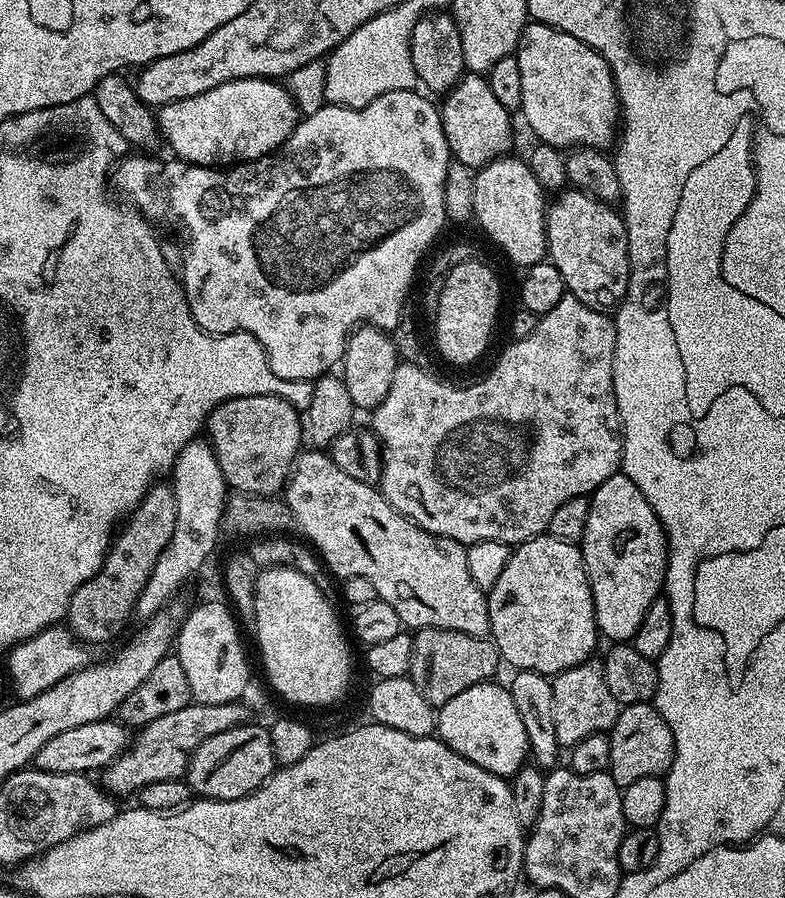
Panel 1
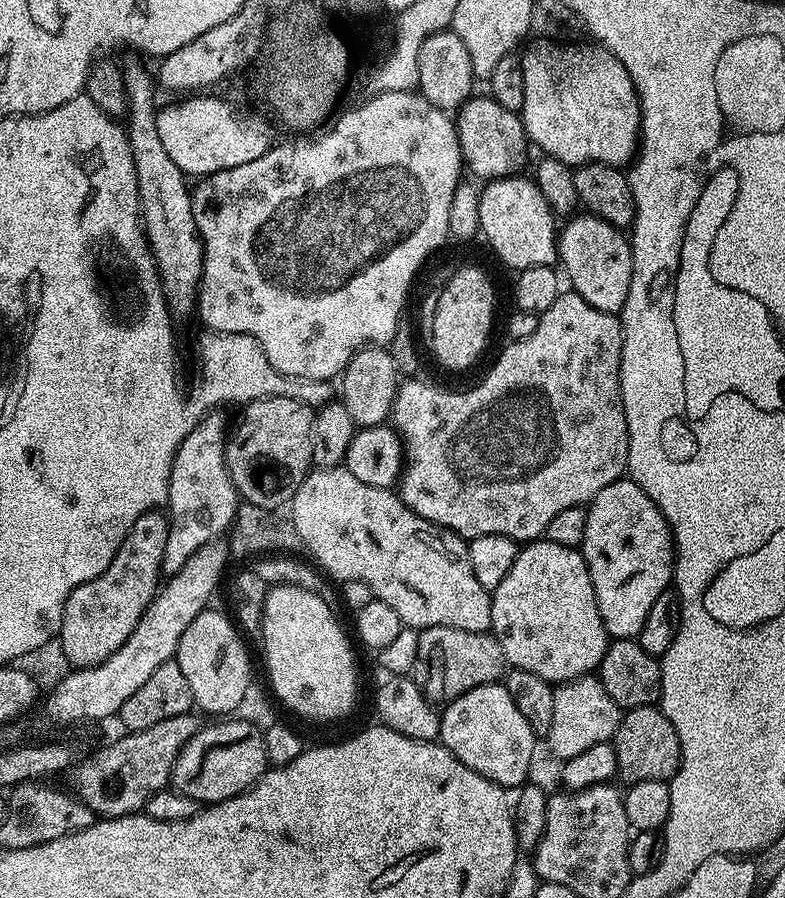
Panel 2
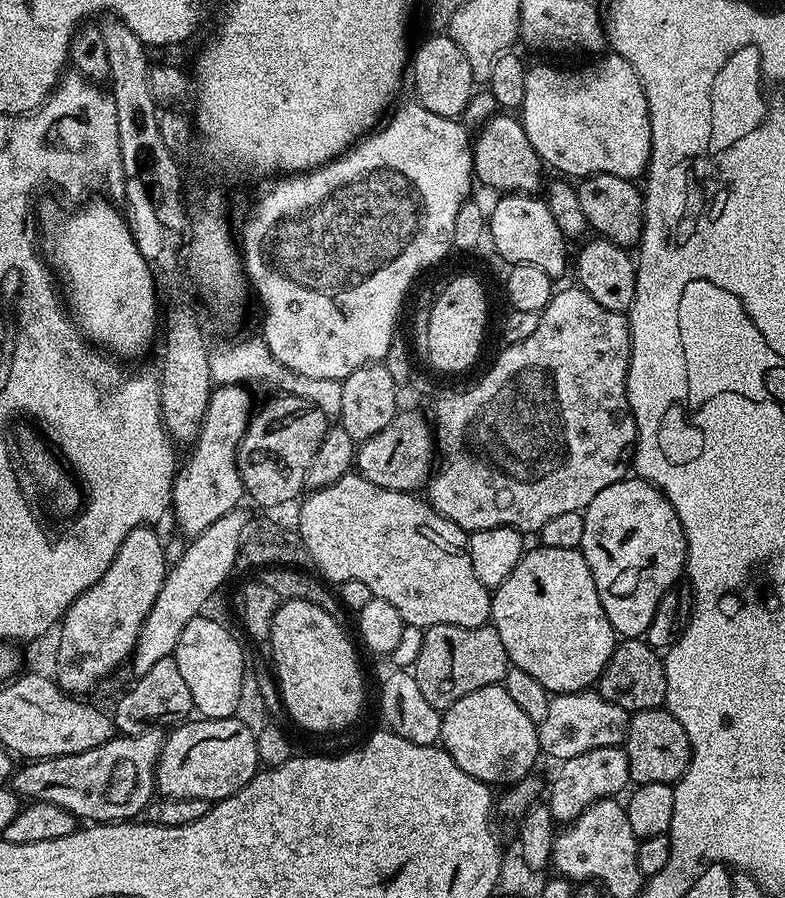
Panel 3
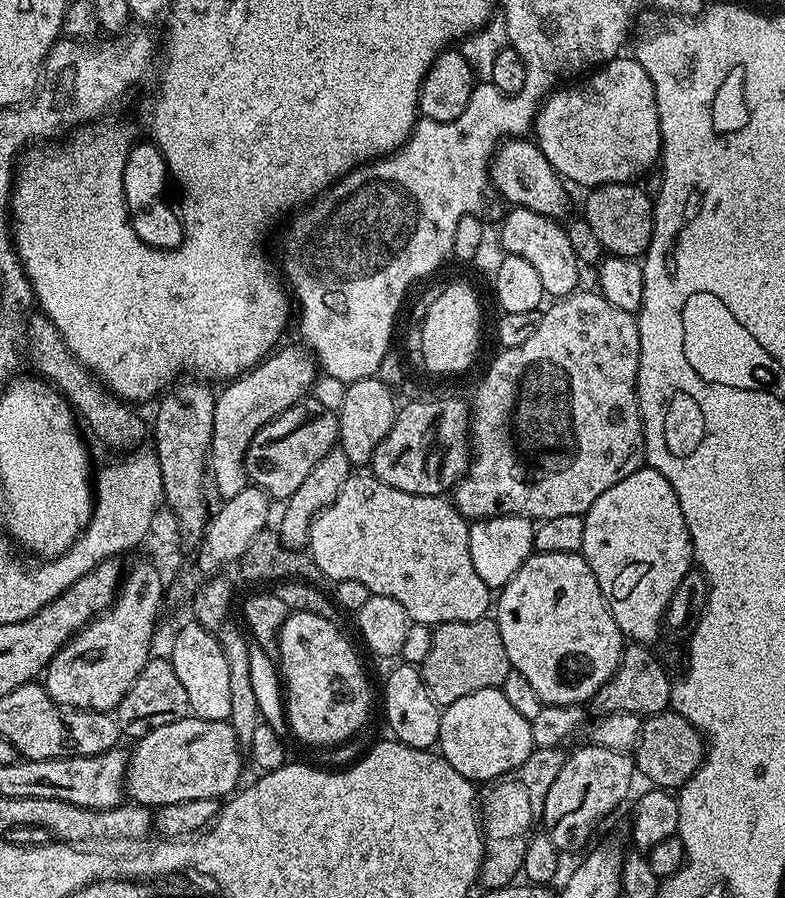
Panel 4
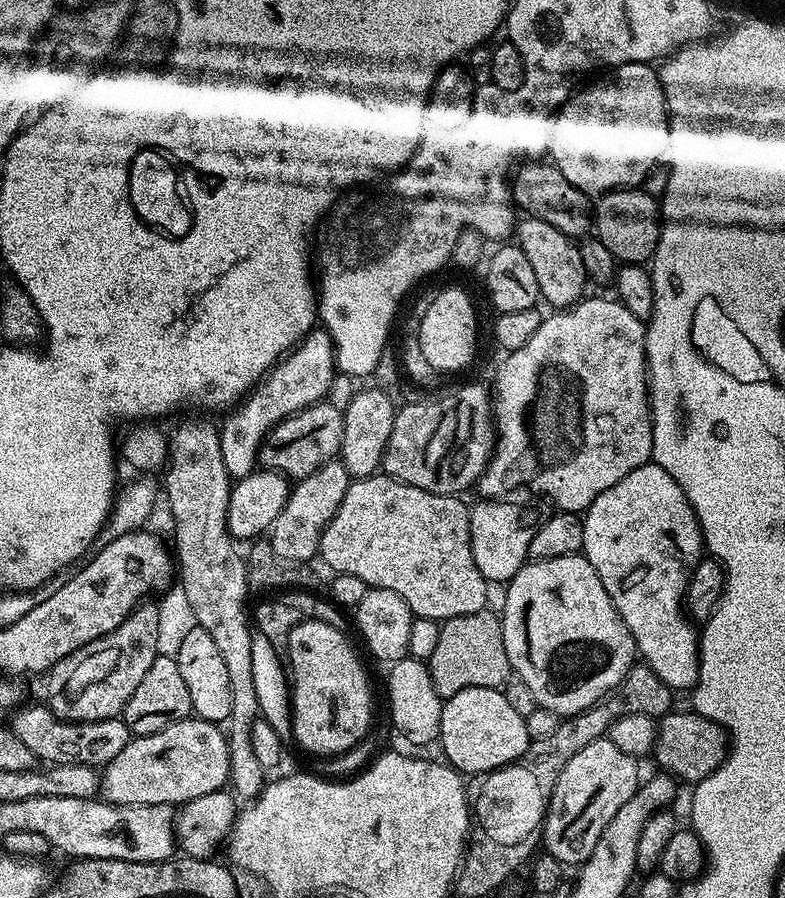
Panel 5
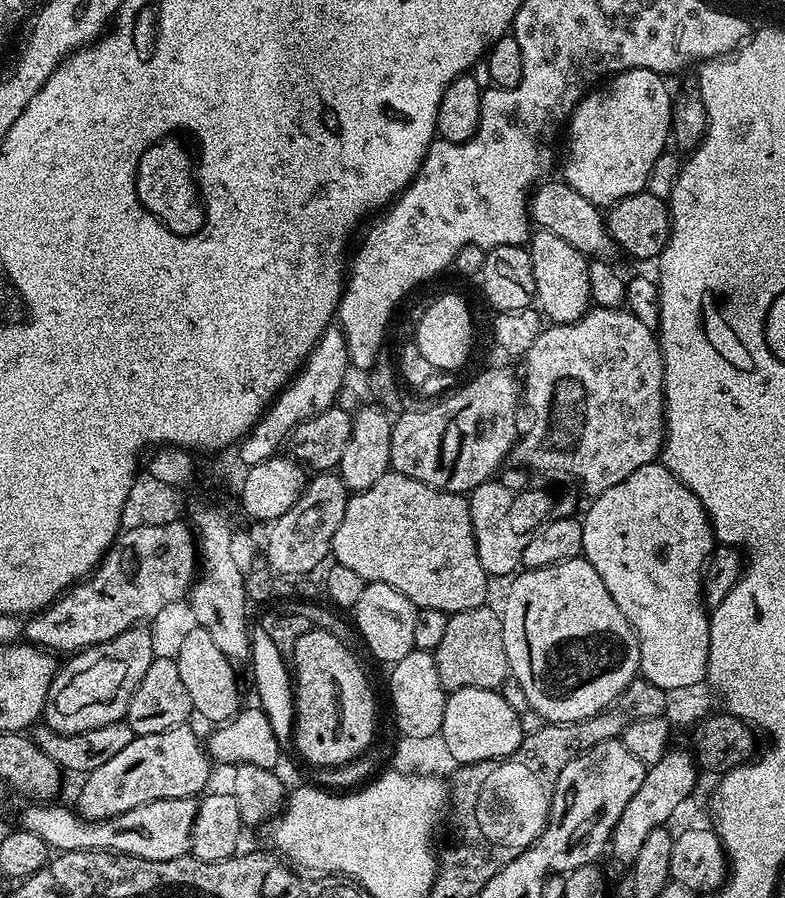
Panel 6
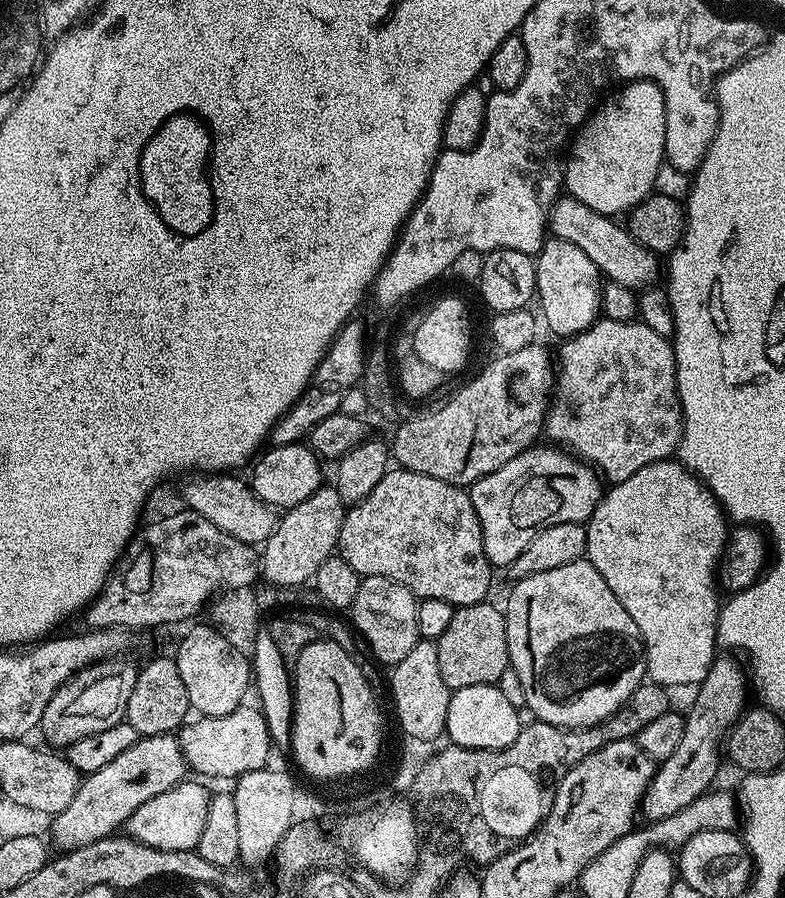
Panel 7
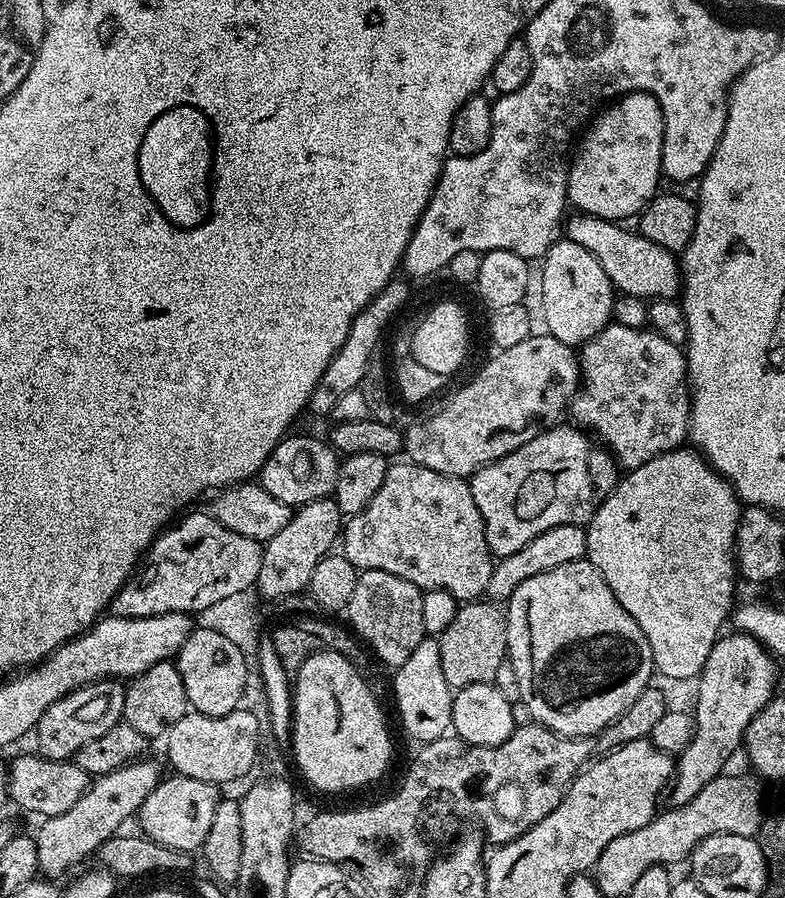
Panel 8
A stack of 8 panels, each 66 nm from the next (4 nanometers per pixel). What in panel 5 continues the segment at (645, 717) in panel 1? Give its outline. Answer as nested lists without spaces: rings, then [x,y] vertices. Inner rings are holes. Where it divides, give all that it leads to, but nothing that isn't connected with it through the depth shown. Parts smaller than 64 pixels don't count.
[[[673,710],[667,716],[659,717],[656,725],[656,746],[654,757],[661,773],[671,774],[677,781],[685,780],[688,786],[695,786],[705,780],[730,751],[728,733],[724,727],[697,716],[691,710]]]

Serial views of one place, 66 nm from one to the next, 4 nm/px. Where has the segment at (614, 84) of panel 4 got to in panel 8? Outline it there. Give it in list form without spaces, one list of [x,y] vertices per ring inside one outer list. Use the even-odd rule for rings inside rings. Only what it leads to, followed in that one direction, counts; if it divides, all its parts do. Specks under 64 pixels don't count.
[[[625,92],[615,102],[609,103],[587,125],[583,136],[580,149],[579,144],[575,149],[576,157],[574,152],[570,160],[567,203],[571,207],[573,204],[576,207],[573,209],[579,210],[585,216],[597,216],[613,222],[624,222],[627,221],[627,216],[635,217],[643,212],[649,200],[657,195],[659,188],[656,187],[662,181],[664,115],[659,102],[649,92]]]

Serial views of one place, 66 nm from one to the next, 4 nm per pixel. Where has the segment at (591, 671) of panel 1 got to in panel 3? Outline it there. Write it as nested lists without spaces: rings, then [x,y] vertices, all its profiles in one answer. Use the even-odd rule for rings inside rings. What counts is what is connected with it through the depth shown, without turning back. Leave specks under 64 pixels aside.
[[[596,690],[555,693],[546,706],[546,719],[536,729],[540,751],[545,757],[547,755],[553,756],[556,762],[563,762],[570,758],[578,758],[578,754],[586,754],[586,750],[621,747],[625,736],[628,734],[629,715],[629,712],[622,710],[622,706],[602,698],[599,691]]]

